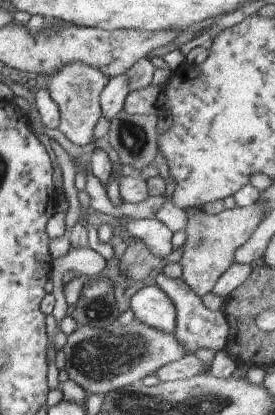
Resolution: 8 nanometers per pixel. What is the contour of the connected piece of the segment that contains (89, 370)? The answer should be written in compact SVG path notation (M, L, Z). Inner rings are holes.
M117 320L102 328L77 325L66 337L63 352L68 379L77 382L88 395L103 395L124 385L138 384L140 379L152 375L162 365L186 356L173 334L157 331L136 320L126 326Z

